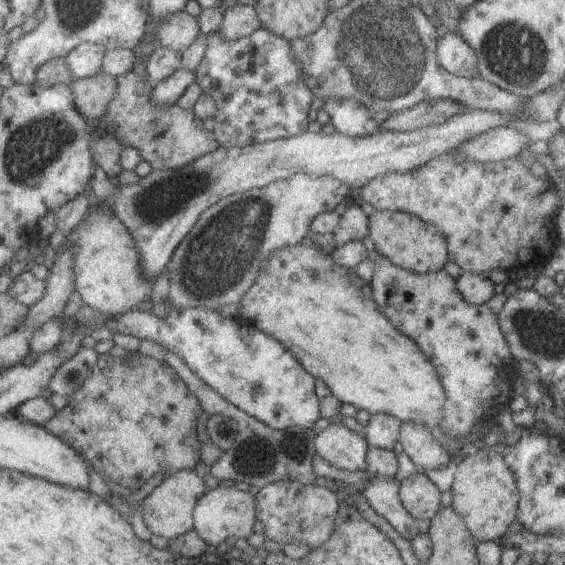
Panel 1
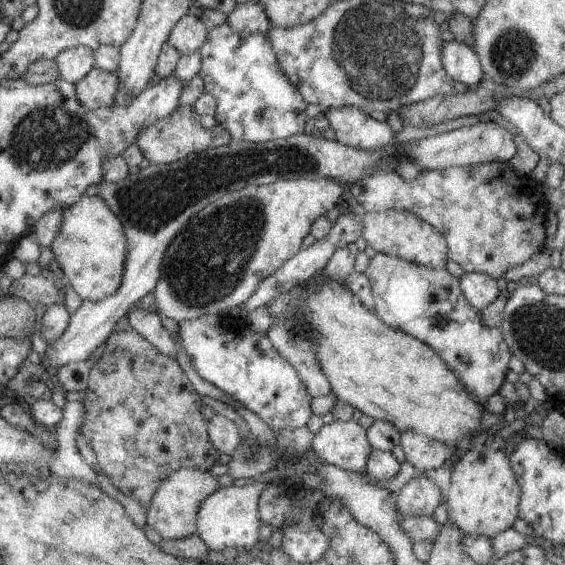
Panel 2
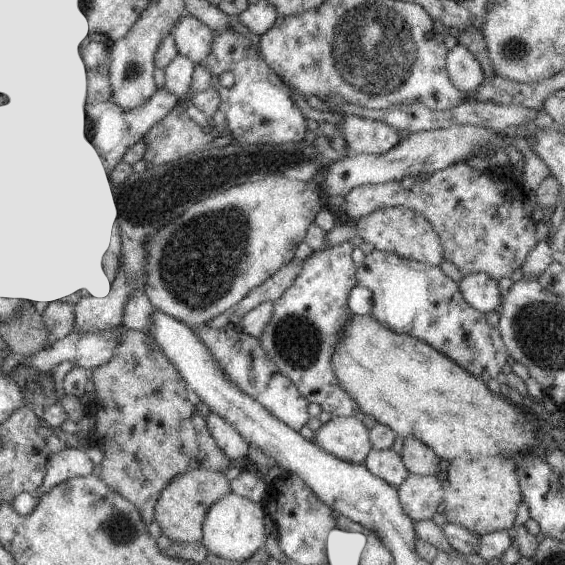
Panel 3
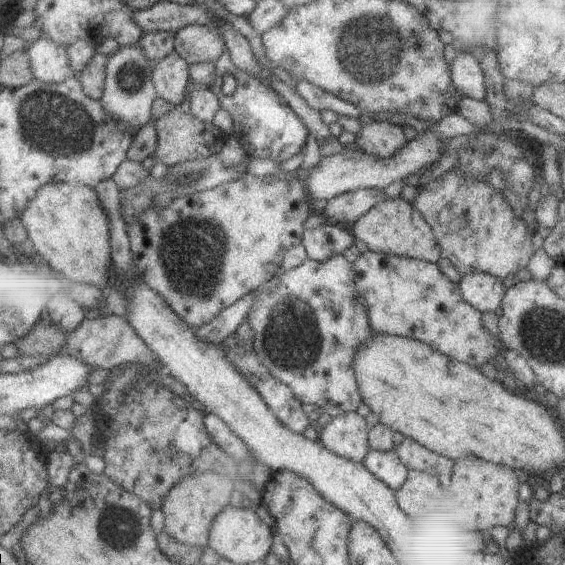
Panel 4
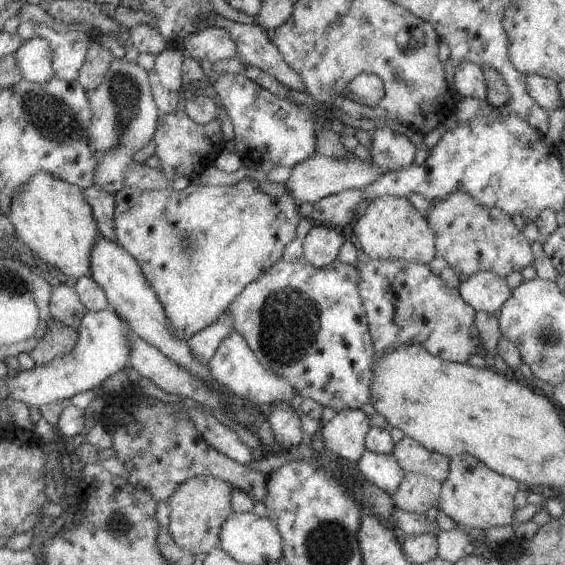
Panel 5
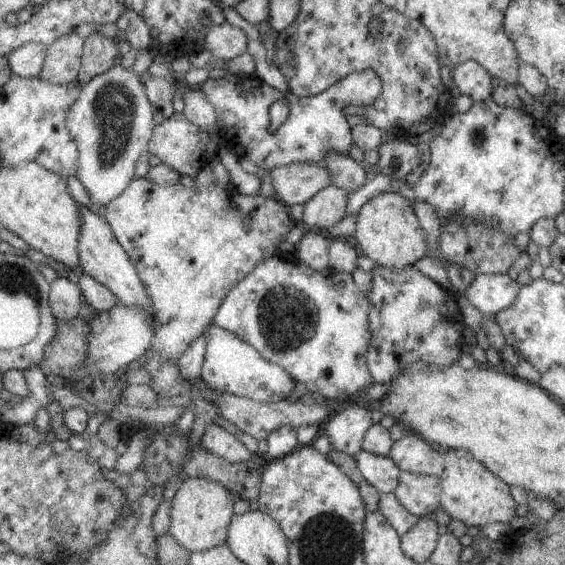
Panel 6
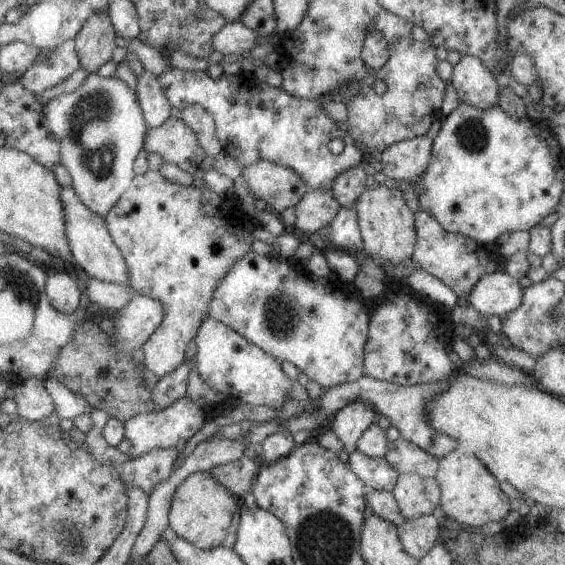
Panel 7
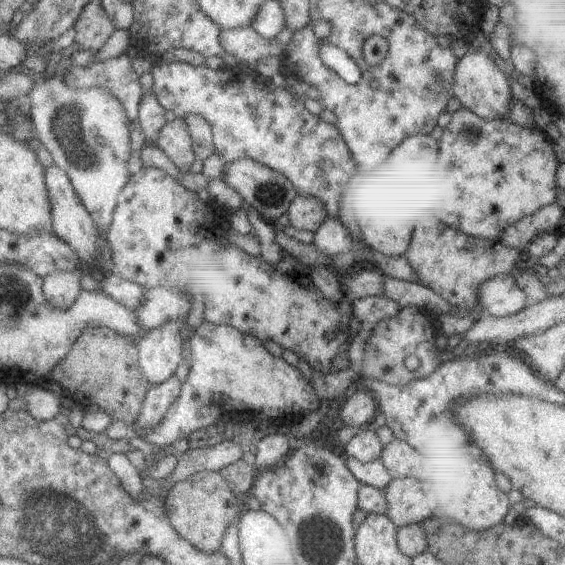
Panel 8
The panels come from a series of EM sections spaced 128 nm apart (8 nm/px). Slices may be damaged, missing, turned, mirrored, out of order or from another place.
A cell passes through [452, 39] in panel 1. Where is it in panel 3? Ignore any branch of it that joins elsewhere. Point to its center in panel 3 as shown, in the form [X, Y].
[464, 72]

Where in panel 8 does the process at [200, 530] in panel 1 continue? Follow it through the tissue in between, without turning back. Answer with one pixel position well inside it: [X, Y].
[266, 553]

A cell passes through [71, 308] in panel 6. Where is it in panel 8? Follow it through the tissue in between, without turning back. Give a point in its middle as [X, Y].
[60, 288]

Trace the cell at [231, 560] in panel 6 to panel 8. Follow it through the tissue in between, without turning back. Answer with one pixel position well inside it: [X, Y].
[19, 489]

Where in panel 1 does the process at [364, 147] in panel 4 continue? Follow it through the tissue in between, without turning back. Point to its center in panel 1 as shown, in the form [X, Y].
[350, 118]

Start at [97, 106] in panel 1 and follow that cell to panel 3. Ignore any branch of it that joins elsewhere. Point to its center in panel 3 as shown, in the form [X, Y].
[95, 83]

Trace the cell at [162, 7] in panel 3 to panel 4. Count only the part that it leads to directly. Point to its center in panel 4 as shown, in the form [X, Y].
[128, 95]

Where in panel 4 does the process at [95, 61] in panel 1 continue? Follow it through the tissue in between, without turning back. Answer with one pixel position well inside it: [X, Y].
[48, 61]

